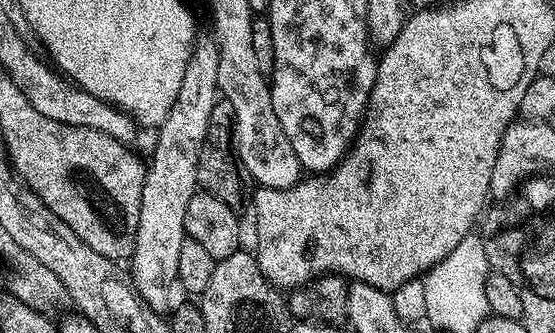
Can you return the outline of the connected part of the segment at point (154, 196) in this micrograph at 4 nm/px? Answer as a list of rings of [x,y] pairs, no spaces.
[[[199,37],[188,60],[188,68],[184,70],[184,80],[180,84],[180,93],[176,95],[176,104],[172,104],[168,116],[157,127],[158,143],[154,146],[154,155],[148,158],[146,179],[142,185],[140,220],[132,255],[132,285],[138,295],[157,314],[163,316],[169,315],[184,302],[184,291],[178,285],[180,244],[187,238],[184,208],[188,208],[188,200],[192,200],[199,189],[198,161],[202,145],[208,136],[208,116],[220,101],[216,80],[219,66],[220,52],[213,37]]]

